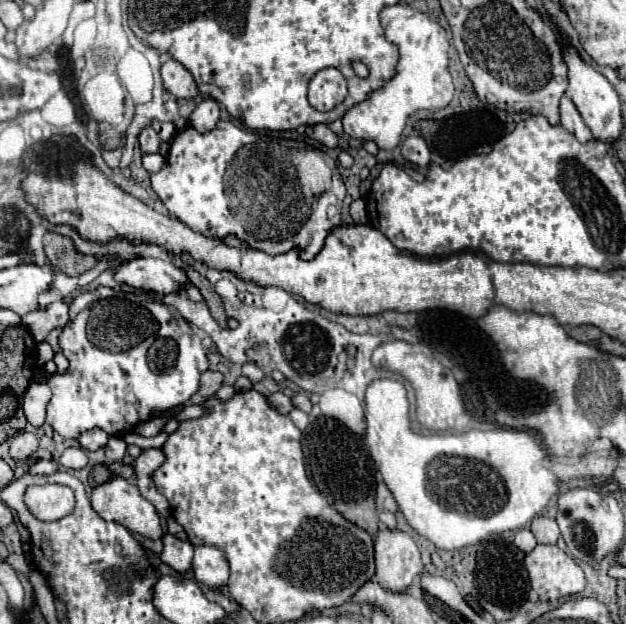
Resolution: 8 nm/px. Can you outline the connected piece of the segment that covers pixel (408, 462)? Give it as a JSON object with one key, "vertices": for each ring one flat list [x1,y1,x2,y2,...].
{"vertices":[[379,379,379,381,373,381,367,387,367,393,365,393,365,419,367,419,365,443,369,445,369,451,371,451,371,457,375,459,375,463,379,463,383,481,391,489,391,493,393,493,397,505,399,505,399,509,403,511,407,523,421,537,425,537,427,541,431,541,439,549,461,549,461,547,479,543,487,535,503,533,503,531,511,531,511,529,521,529,527,523,531,523,533,517,541,515,543,509,547,507,549,499,559,493,559,481,557,481,557,477,553,475,553,471,549,467,541,465,541,461,547,457,547,451,541,447,539,437,535,433,531,433,531,431,515,431,515,429,503,429,503,427,499,427,495,431,467,431,467,433,453,433,453,435,451,433,427,433,427,435,413,433,411,427,409,427,409,401,407,401,405,387,399,381,393,381,393,379]]}

